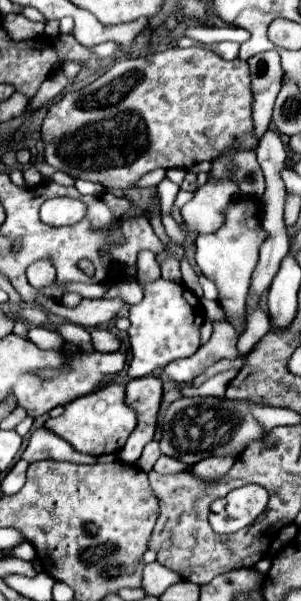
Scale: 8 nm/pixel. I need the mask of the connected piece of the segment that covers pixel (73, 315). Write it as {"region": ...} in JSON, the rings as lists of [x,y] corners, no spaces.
{"region":[[[113,298],[113,300],[81,300],[77,308],[65,308],[63,304],[53,304],[51,300],[41,300],[41,306],[67,322],[79,324],[83,328],[95,328],[101,326],[109,320],[115,320],[119,312],[127,306],[123,298]]]}

